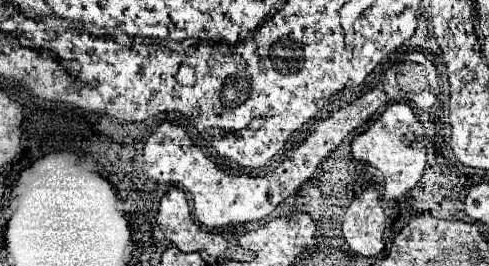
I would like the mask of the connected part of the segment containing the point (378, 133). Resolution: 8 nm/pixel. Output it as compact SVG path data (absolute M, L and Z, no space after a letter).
M392 103L386 107L386 111L382 115L378 115L378 119L364 133L354 137L354 141L351 143L351 153L354 155L354 159L368 161L376 169L380 169L384 175L384 181L390 179L390 189L388 189L388 181L386 181L384 199L398 199L406 191L416 187L416 183L420 181L420 177L424 173L426 143L422 141L422 137L424 137L424 133L420 129L420 121L416 119L412 107L406 103Z

